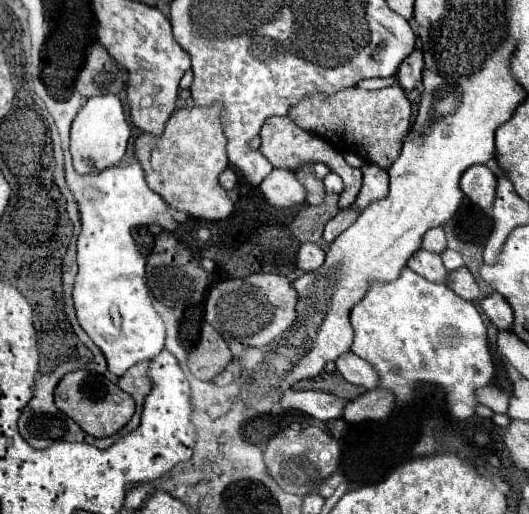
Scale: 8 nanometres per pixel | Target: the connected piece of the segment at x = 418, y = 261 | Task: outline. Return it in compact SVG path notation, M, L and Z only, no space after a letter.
M419 249L409 261L407 261L407 267L411 271L415 271L417 275L425 277L427 281L431 283L443 283L447 285L449 281L449 271L445 269L443 261L441 261L441 255L435 255L435 253L427 253L423 249Z

